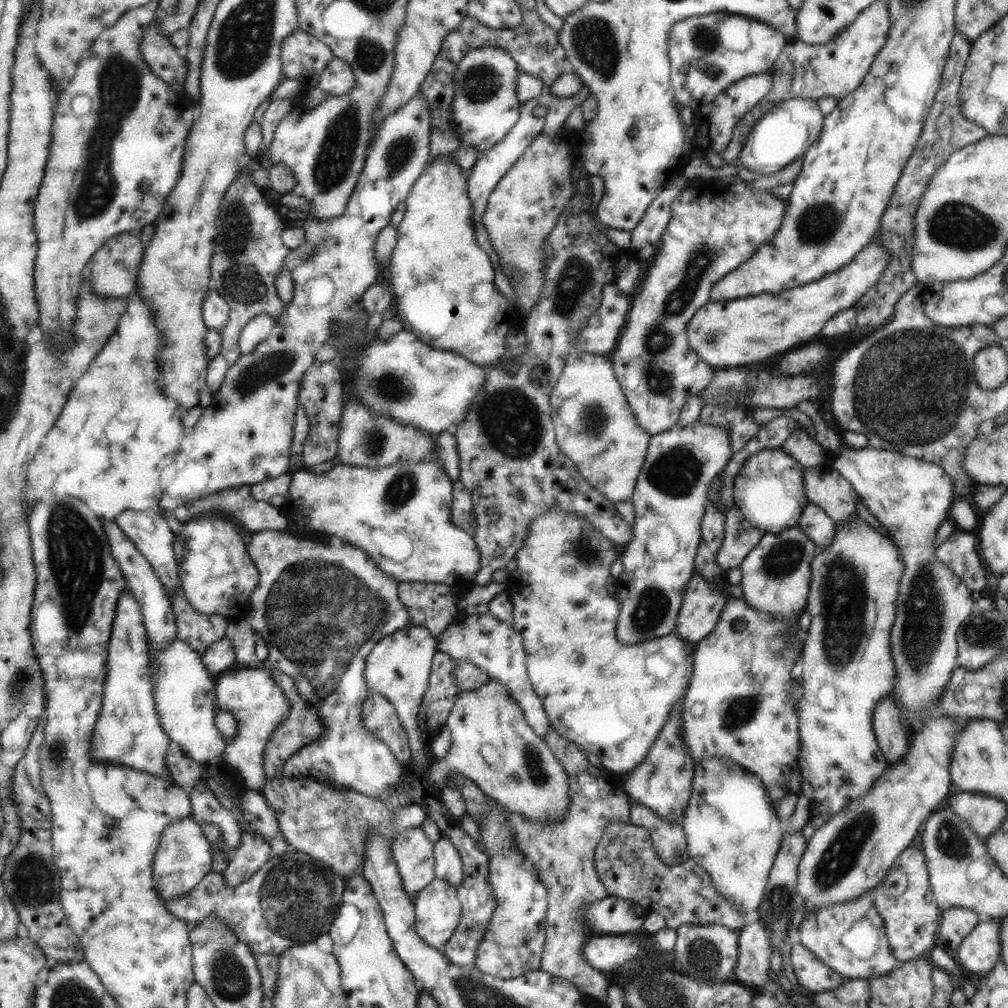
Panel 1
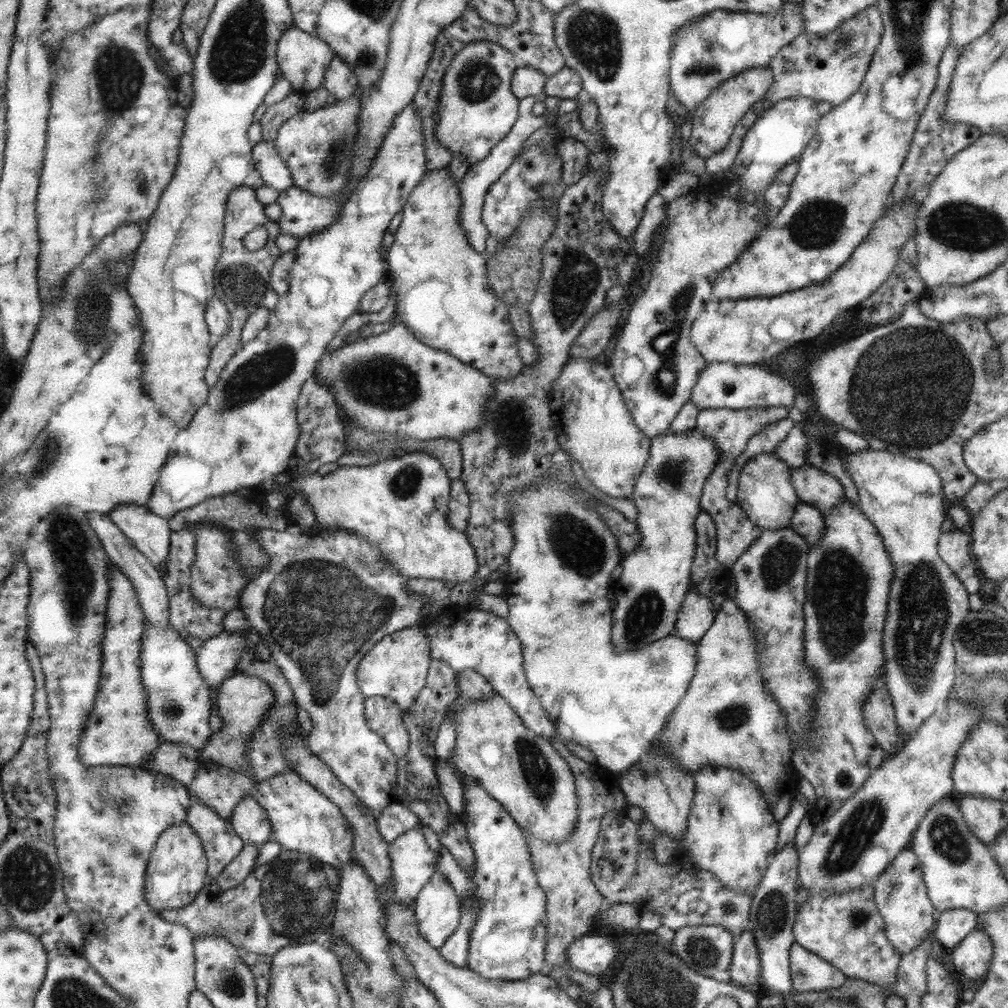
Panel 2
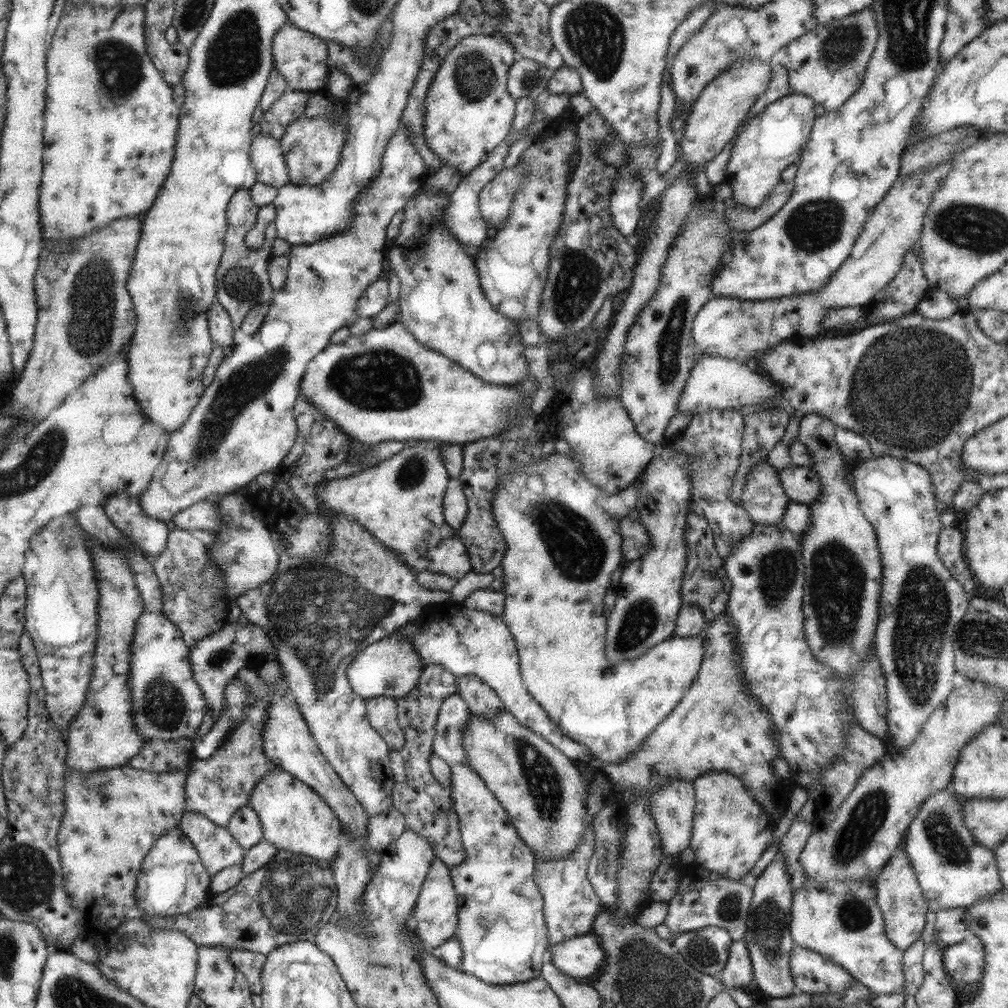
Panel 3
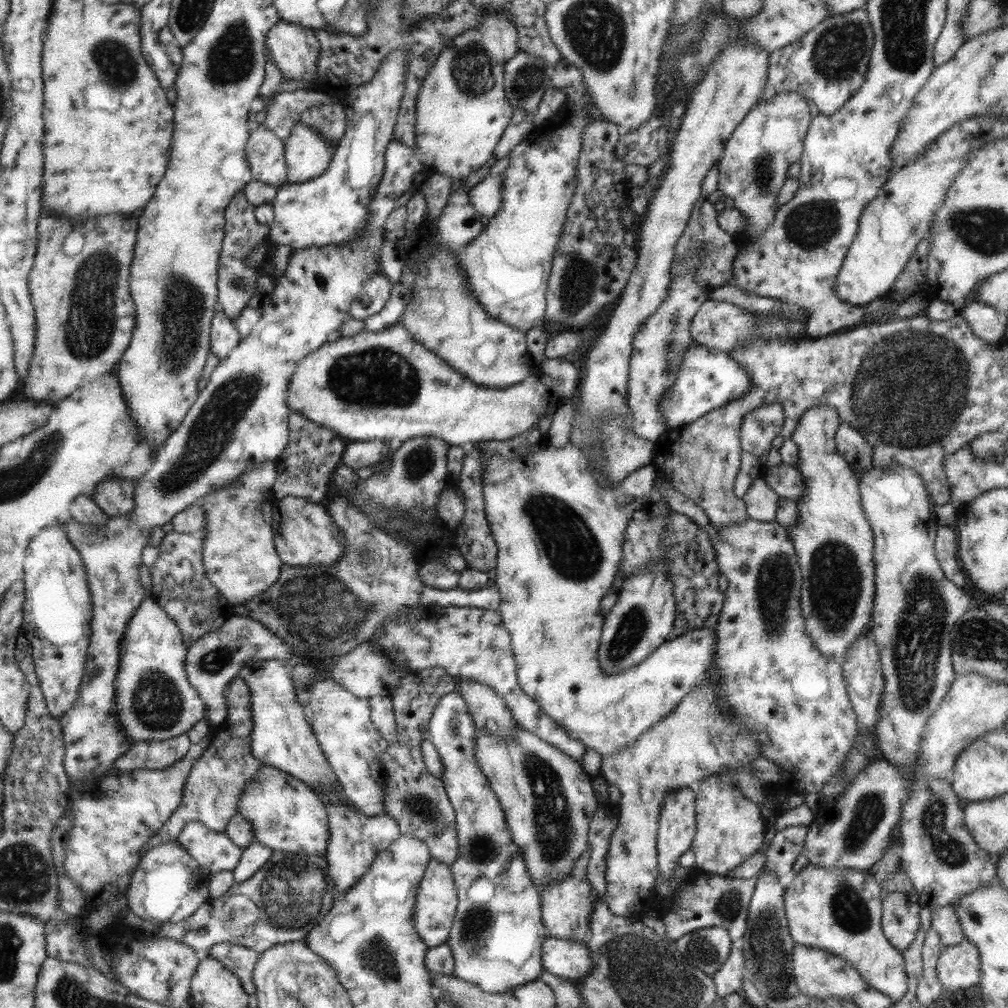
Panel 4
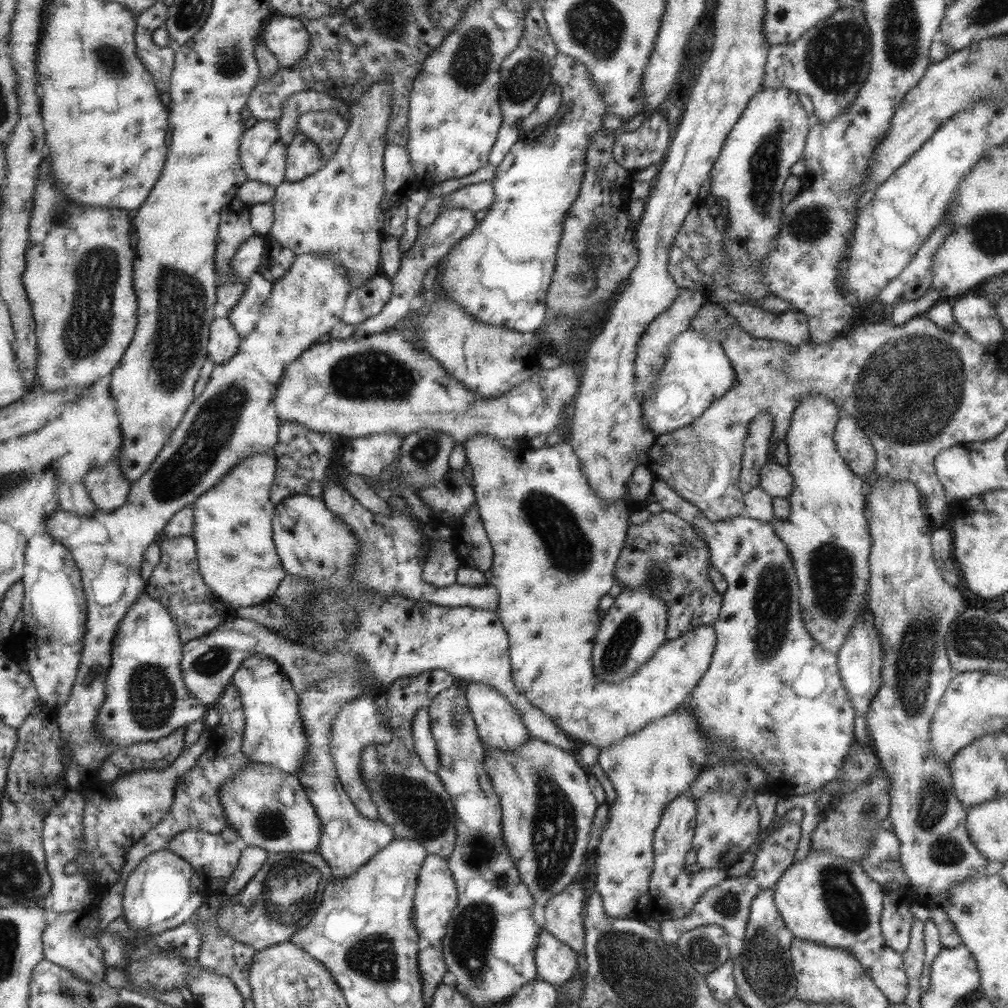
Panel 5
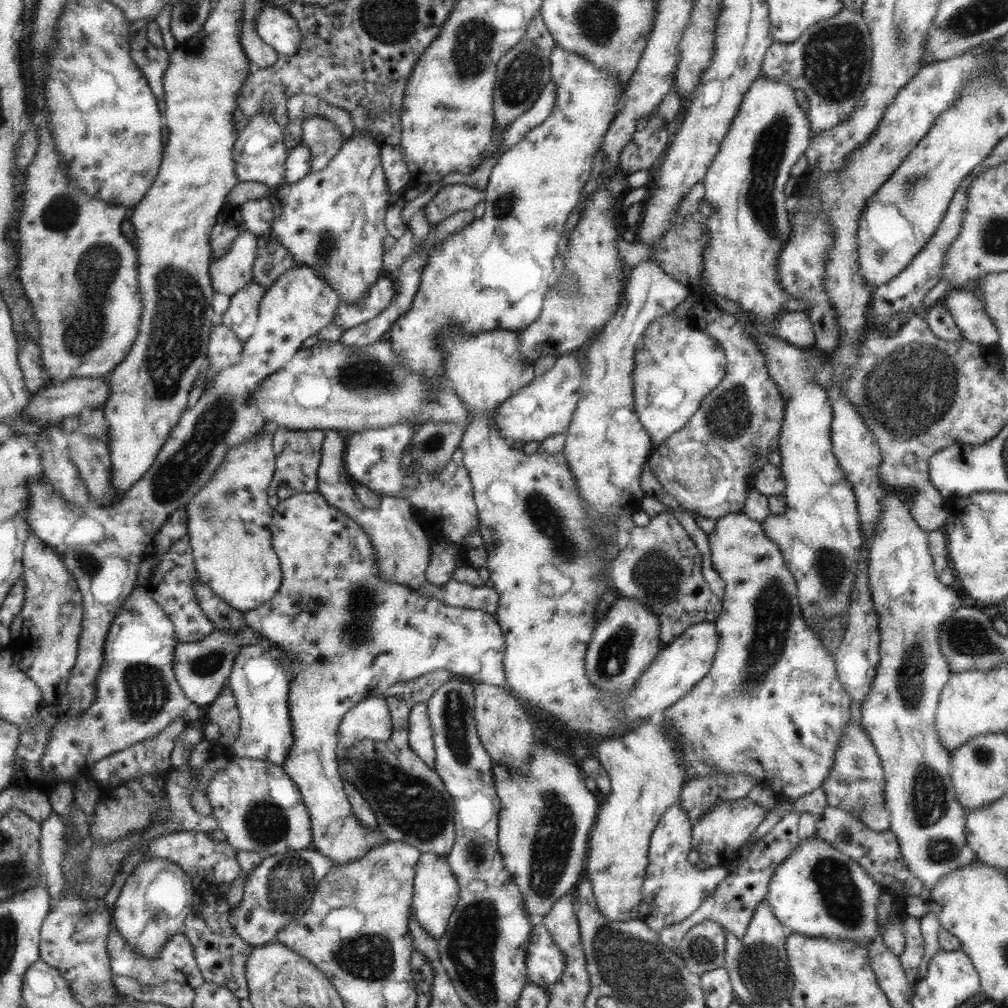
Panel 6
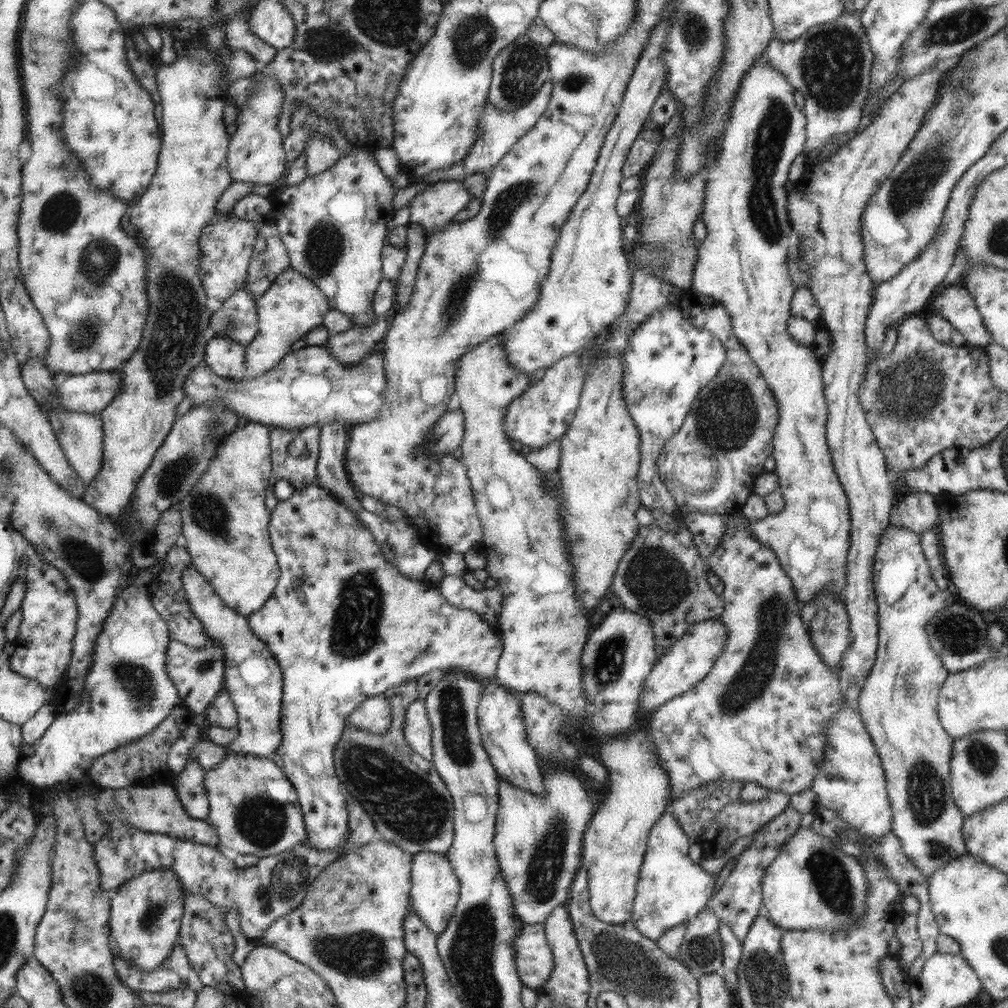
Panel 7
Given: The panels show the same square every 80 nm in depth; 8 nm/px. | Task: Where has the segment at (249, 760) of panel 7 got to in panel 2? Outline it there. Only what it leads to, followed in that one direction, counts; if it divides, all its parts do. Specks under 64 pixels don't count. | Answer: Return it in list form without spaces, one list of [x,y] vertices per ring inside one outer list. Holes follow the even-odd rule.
[[[284,770],[273,778],[256,783],[252,796],[260,802],[270,819],[271,840],[280,843],[283,849],[290,850],[295,855],[303,853],[315,857],[318,861],[338,869],[350,861],[355,861],[352,857],[353,832],[346,817],[342,816],[342,811],[334,802],[324,797],[310,783],[302,781],[299,774],[292,770]]]

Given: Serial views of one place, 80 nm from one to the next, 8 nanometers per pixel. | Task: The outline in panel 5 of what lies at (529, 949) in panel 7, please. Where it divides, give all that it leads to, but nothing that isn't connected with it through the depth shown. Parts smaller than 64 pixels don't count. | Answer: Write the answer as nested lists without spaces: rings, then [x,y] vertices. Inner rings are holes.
[[[542,929],[534,949],[537,978],[557,987],[566,986],[572,976],[584,970],[583,956]]]

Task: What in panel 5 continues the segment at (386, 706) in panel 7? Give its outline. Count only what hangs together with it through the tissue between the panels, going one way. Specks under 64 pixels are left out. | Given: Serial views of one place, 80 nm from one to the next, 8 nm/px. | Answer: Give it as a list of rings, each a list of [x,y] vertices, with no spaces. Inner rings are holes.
[[[364,693],[347,702],[332,723],[329,742],[330,754],[344,792],[358,812],[370,820],[378,819],[378,809],[372,802],[370,789],[366,787],[361,776],[361,754],[365,746],[386,745],[393,737],[392,730],[385,727],[383,720],[379,717],[379,710],[374,704],[374,699],[374,694]]]

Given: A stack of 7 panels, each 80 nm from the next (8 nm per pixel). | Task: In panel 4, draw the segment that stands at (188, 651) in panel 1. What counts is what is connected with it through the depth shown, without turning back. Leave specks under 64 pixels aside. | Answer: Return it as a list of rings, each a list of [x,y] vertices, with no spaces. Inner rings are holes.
[[[145,597],[124,631],[114,683],[117,720],[134,743],[184,734],[206,716],[206,705],[186,676],[187,647],[179,626],[154,599]]]

